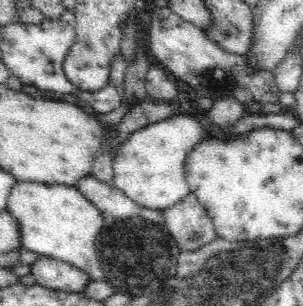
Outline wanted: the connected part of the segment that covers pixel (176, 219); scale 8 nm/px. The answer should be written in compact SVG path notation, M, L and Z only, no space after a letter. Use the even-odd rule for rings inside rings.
M192 193L165 208L162 214L166 230L182 251L198 250L217 237L214 223Z

